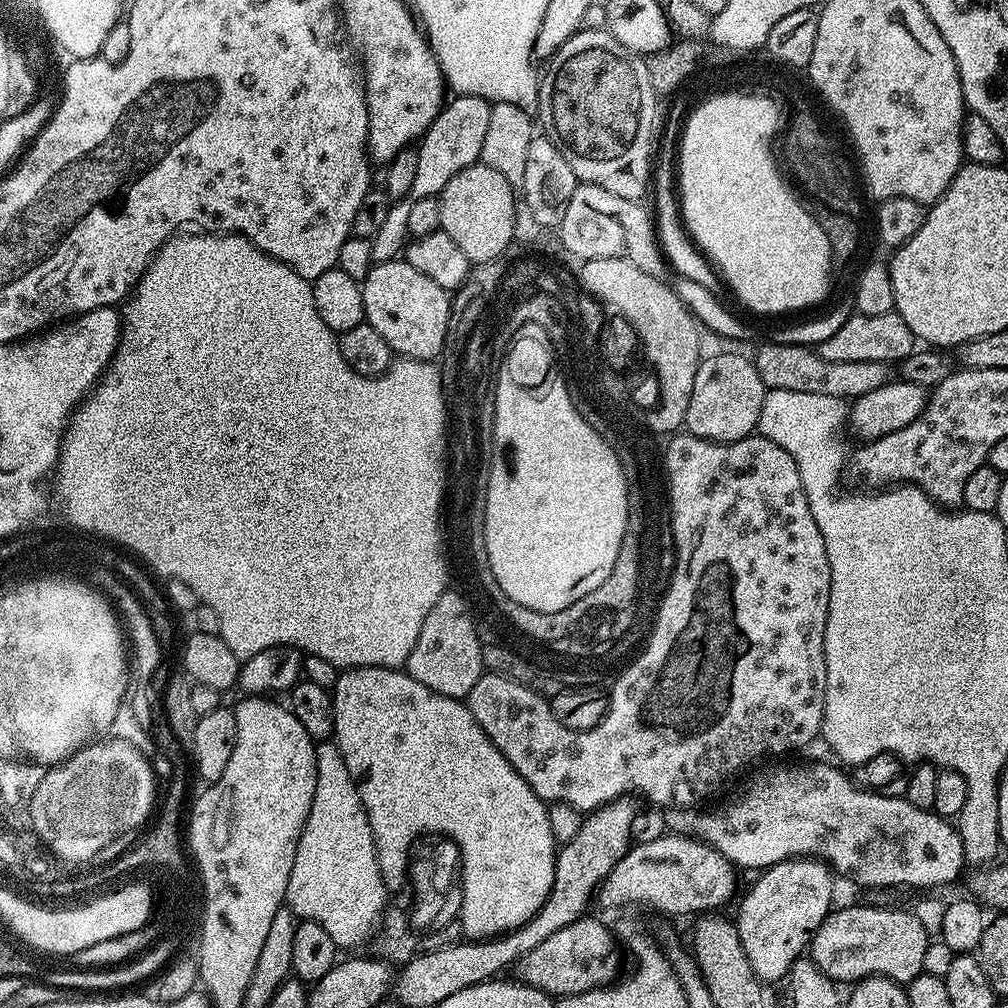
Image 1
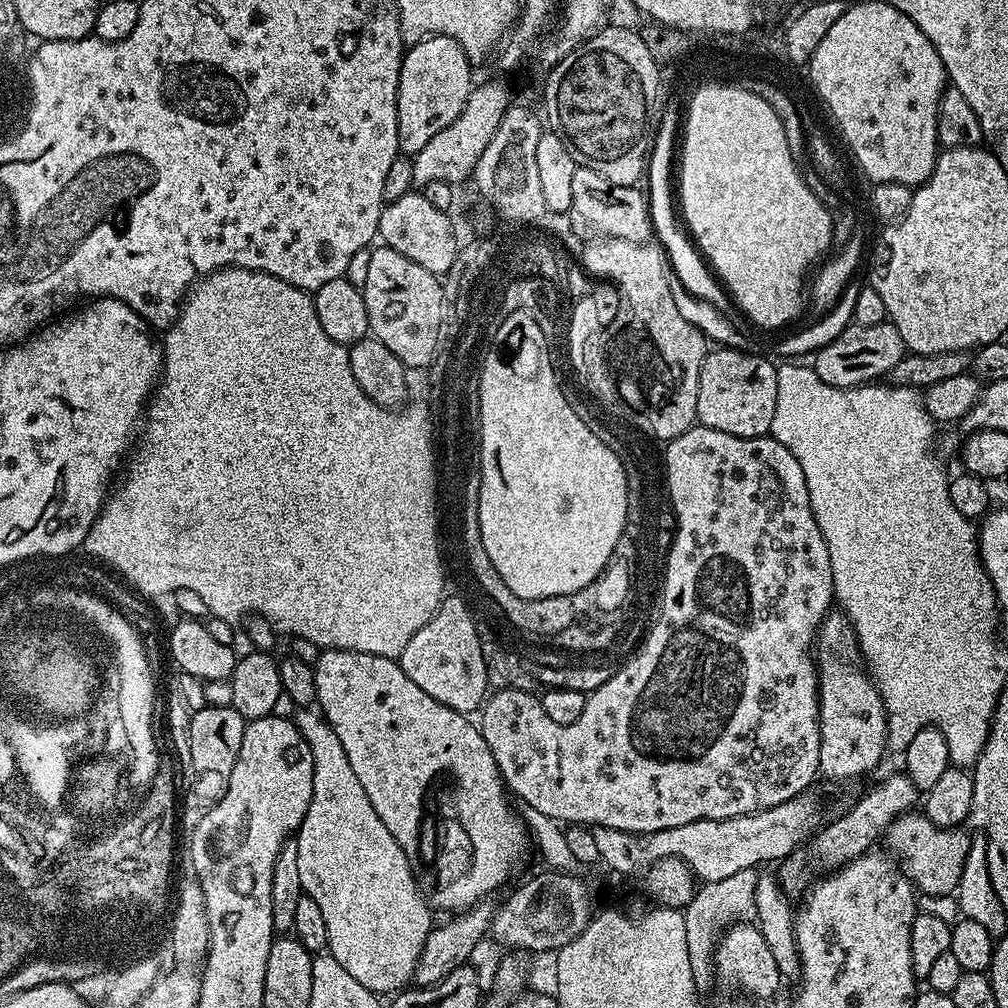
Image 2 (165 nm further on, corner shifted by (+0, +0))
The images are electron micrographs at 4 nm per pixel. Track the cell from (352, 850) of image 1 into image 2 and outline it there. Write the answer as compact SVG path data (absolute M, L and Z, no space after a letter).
M304 706L294 716L296 729L310 746L314 758L314 778L310 806L306 818L295 833L297 844L298 871L301 878L303 895L314 898L322 910L326 921L327 951L362 986L377 994L396 994L409 983L416 964L422 954L422 946L432 933L434 921L423 891L418 887L417 877L412 876L412 864L408 861L408 852L386 830L386 822L378 818L378 810L370 806L362 782L358 782L338 734L328 725L328 721L315 707Z

